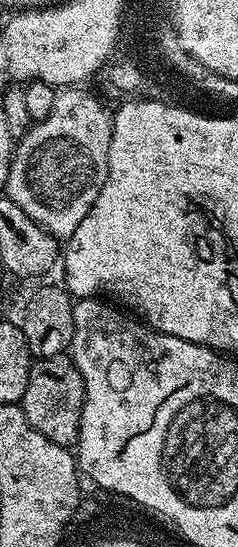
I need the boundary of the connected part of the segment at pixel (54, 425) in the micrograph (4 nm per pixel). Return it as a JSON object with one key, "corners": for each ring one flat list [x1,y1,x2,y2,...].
{"corners":[[70,356,41,357,32,364,29,371,29,383,25,383,25,395,22,407,25,419,58,445,74,446,79,439,81,411,85,403,85,383,81,371,71,362]]}

